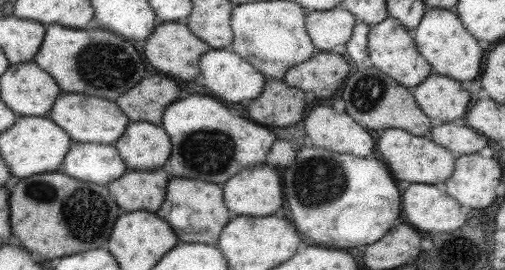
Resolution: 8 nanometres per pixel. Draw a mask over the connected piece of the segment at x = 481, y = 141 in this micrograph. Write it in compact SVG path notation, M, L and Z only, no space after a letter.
M441 123L432 127L430 135L432 141L453 152L455 157L474 154L480 148L488 146L488 137L482 136L472 128L453 123Z

